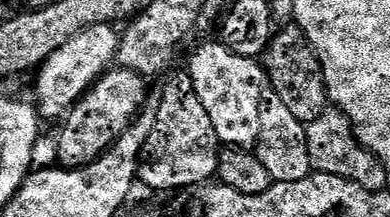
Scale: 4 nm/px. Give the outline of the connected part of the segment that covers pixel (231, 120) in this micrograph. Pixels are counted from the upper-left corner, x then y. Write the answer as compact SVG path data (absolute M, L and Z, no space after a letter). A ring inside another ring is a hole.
M222 43L214 44L201 46L192 55L186 72L189 74L196 101L202 107L203 113L209 115L216 138L224 146L239 147L244 144L243 140L246 139L247 132L250 129L252 132L253 129L255 76L258 73L260 76L261 69L252 58L237 55L233 51L229 51ZM251 96L253 96L252 101Z

